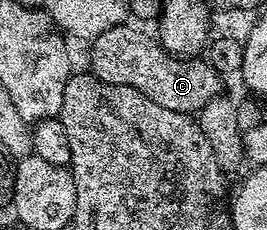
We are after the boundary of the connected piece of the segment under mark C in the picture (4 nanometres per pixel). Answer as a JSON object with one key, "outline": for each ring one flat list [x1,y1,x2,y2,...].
{"outline":[[123,23,112,27,108,31,104,31,100,36,95,37,90,49,90,66,89,72,96,79,100,79,104,83,116,83,124,87,132,87,136,91,140,91,144,95,148,95,148,99,152,99,152,103,160,103,160,107,168,107,168,111,180,111,181,113,197,114,198,110,204,107,204,103,208,103,213,97,219,96,223,92,223,78,213,67,208,64,205,59,183,59,174,56,153,36,150,37,146,33,141,33,133,24]]}

